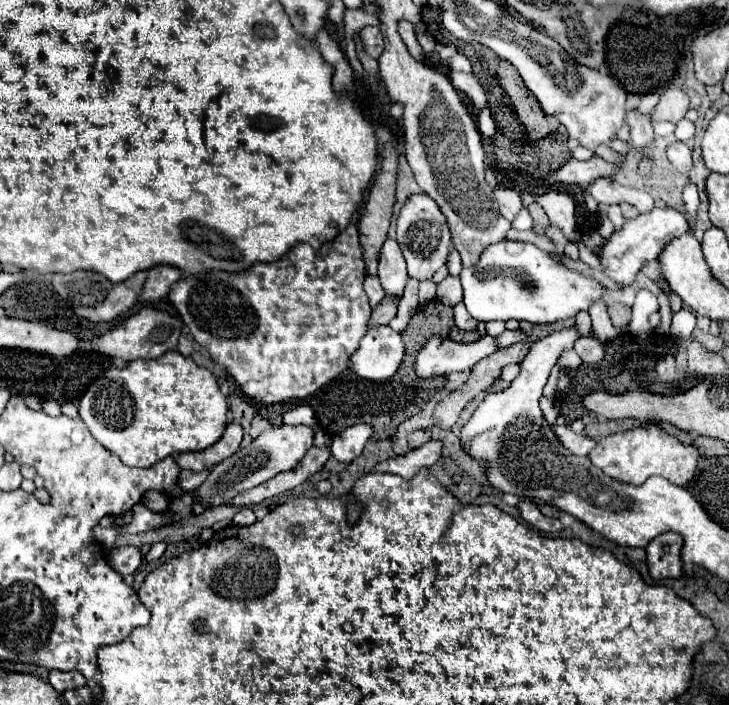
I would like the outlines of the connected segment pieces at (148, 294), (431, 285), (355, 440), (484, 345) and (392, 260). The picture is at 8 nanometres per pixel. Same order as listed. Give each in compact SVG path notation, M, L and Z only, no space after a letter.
M156 265L156 267L152 267L148 271L146 285L144 285L144 291L140 295L140 301L148 303L148 301L154 301L154 299L160 299L160 297L168 295L170 285L176 283L180 277L182 277L182 271L172 267L172 265Z
M432 279L428 281L422 281L420 283L420 293L418 293L418 299L420 299L420 305L426 305L428 301L432 301L436 297L436 283Z
M360 423L360 425L354 425L354 427L348 427L346 431L342 431L340 435L334 437L332 441L332 455L338 459L338 461L344 461L344 463L350 463L352 459L356 459L366 441L370 439L372 435L372 427L366 425L366 423Z
M484 335L474 343L458 343L450 337L430 337L420 349L414 369L420 377L450 375L454 371L472 369L480 359L490 357L498 349L494 337Z
M386 237L382 249L380 249L380 261L378 261L378 277L384 285L384 291L388 295L398 295L402 297L402 291L406 287L406 263L404 257L400 255L400 247Z

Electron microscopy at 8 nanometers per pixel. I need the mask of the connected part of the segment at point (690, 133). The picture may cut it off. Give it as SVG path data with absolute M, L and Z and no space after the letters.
M682 119L682 121L676 125L674 135L676 135L678 141L690 141L690 139L694 137L694 123L690 123L688 119Z

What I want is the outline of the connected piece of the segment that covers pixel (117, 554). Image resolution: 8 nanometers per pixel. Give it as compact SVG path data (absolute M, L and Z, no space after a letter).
M116 547L108 555L108 563L120 573L120 575L132 575L142 561L138 547Z

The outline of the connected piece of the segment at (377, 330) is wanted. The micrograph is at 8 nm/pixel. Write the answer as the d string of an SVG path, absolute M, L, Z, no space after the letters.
M378 325L368 331L360 347L350 359L350 367L364 379L380 381L396 373L404 357L404 341L400 333L388 325Z

